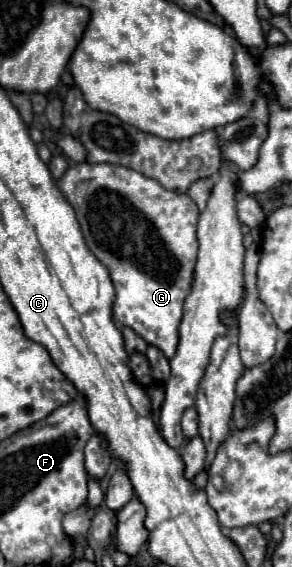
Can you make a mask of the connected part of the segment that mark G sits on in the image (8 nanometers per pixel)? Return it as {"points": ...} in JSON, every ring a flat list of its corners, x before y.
{"points":[[110,163,72,165,64,173,64,177,56,181,56,185,66,197,66,201,74,207,86,245,110,273,110,279,116,289,116,299,112,305,116,325,134,329,136,335,140,335,148,345,156,345,170,359,178,345,182,305,186,295,190,293,192,271,198,255,196,221,200,211,196,203,188,195,178,195,174,191,164,189,158,181,144,177,142,173]]}

